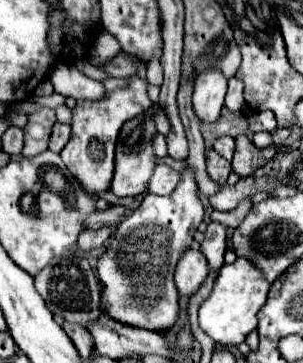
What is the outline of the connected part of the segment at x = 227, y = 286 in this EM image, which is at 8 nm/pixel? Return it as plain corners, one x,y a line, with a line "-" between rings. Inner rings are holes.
237,259
233,265
223,265
221,271
219,271
219,277
215,281
215,287
213,287
211,295
199,307
199,325
201,325
201,329
213,341
217,341
221,345
239,345
239,343
243,343
245,337
253,329
257,329
257,313
265,305
267,293
269,293
269,283
263,279
263,273
253,263
247,263
247,259

